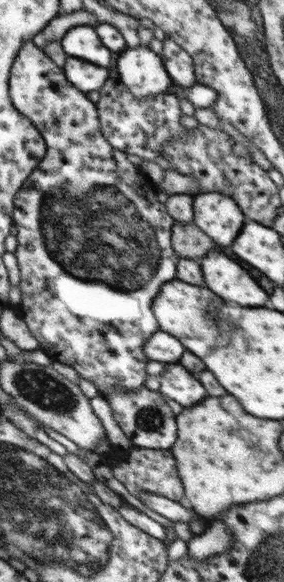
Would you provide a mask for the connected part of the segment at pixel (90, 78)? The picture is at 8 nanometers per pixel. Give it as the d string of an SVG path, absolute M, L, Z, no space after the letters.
M68 55L62 70L67 81L85 94L99 91L109 78L105 67Z

